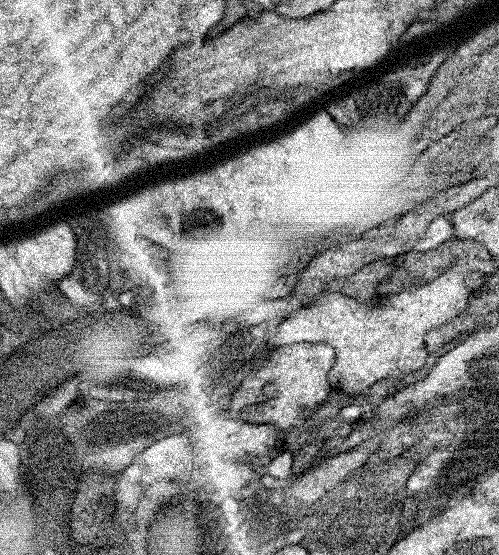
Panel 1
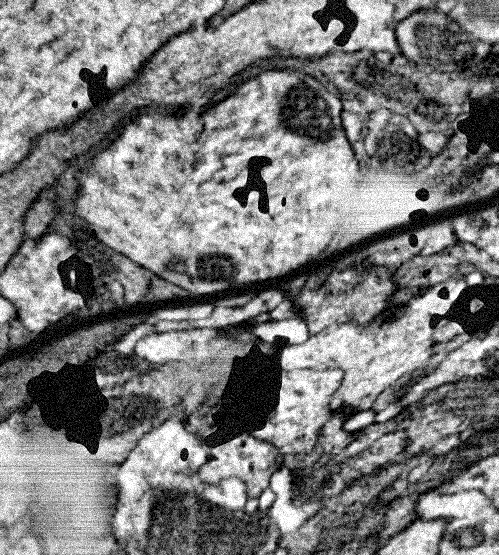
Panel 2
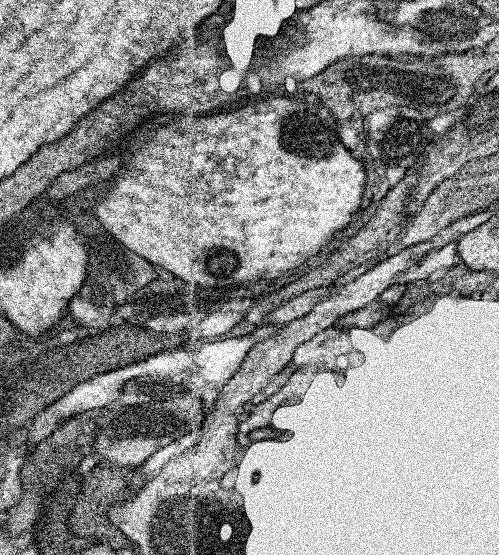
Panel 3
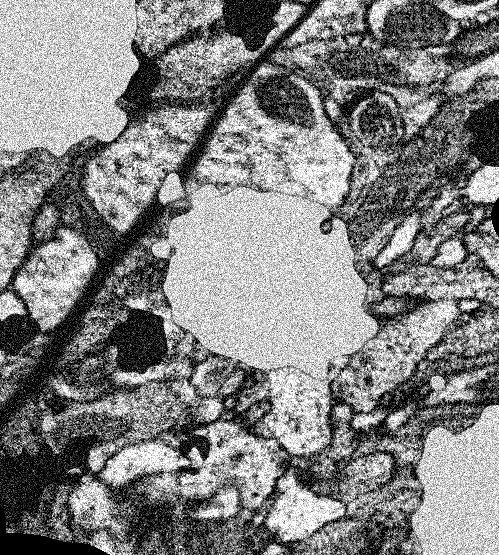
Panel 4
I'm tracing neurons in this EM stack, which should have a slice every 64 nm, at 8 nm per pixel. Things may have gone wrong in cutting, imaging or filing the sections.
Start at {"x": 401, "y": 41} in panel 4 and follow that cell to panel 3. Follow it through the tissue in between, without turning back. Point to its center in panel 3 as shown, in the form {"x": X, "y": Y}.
{"x": 451, "y": 18}

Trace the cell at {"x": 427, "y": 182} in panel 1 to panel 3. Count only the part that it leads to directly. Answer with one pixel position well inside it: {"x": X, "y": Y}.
{"x": 480, "y": 185}

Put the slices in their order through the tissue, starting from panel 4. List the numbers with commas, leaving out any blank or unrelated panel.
4, 2, 1, 3

